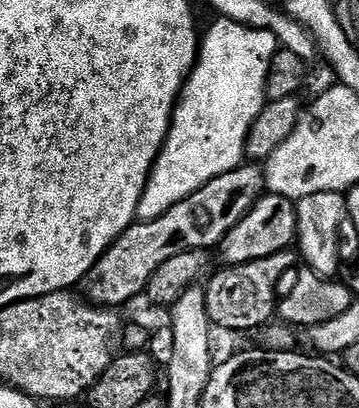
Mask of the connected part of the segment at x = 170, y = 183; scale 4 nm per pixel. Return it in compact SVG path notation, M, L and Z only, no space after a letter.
M217 16L214 19L209 31L206 34L204 31L200 39L197 63L193 65L193 70L187 75L181 88L181 97L177 99L173 119L169 121L169 134L157 153L157 163L149 171L149 183L145 186L137 209L137 218L140 221L150 222L163 216L163 212L179 204L179 200L191 196L211 180L242 165L247 132L265 107L265 85L269 79L273 57L279 49L277 37L271 32L244 26L230 18Z

